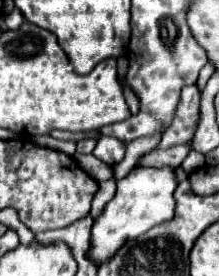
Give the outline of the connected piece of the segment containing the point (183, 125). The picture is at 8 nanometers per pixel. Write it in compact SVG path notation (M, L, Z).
M191 84L191 86L185 86L181 90L181 100L179 100L179 106L175 110L173 122L171 122L167 134L163 134L159 148L173 146L177 142L185 144L195 132L197 114L199 114L199 92L197 92L197 86Z

